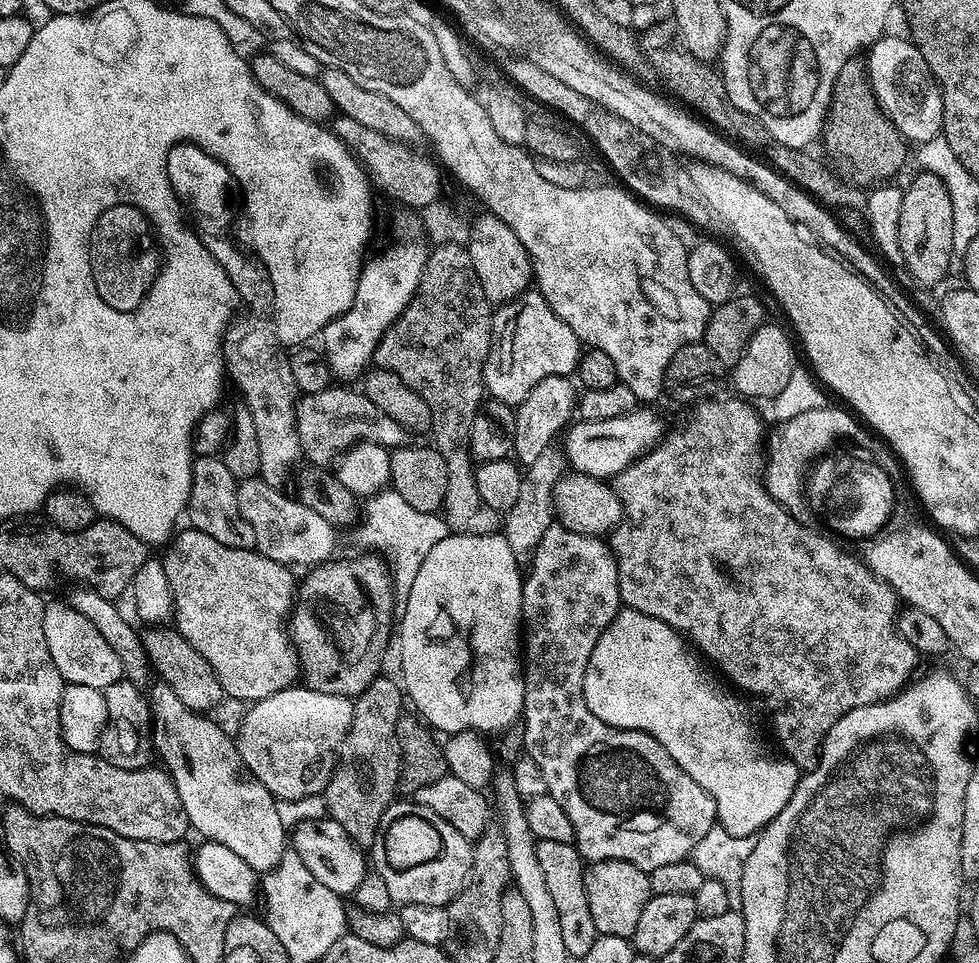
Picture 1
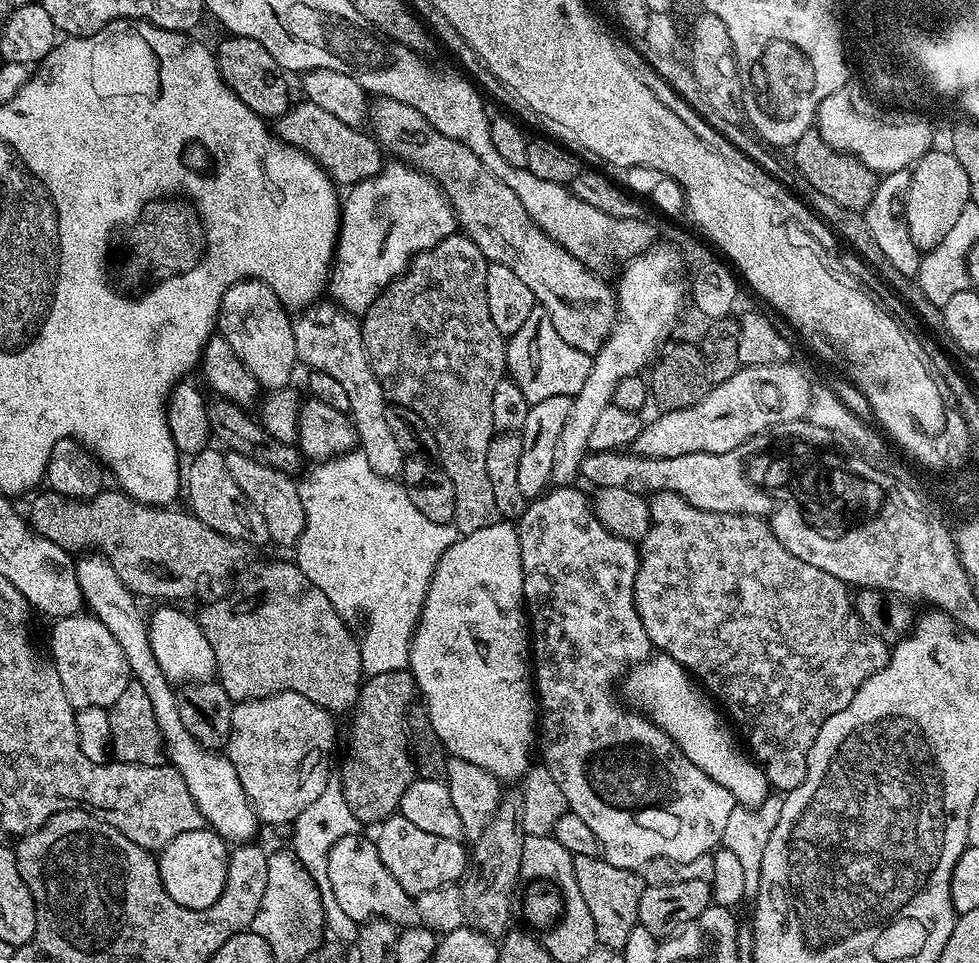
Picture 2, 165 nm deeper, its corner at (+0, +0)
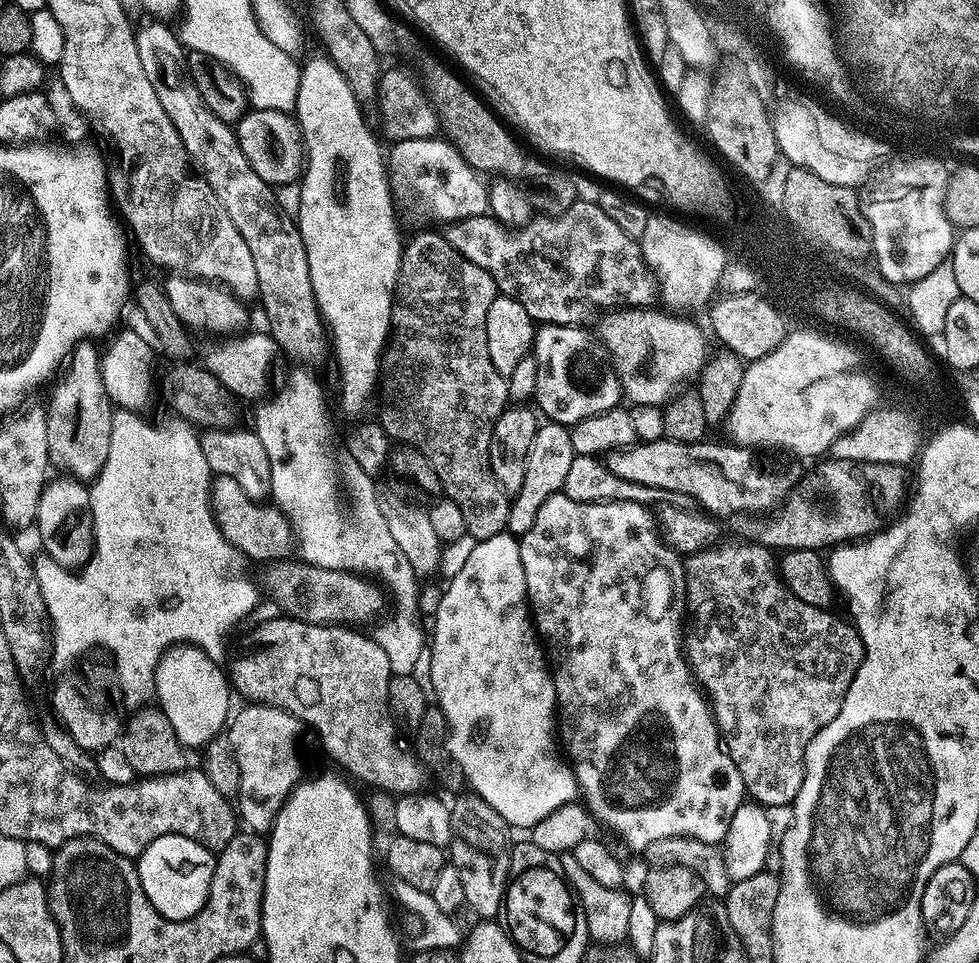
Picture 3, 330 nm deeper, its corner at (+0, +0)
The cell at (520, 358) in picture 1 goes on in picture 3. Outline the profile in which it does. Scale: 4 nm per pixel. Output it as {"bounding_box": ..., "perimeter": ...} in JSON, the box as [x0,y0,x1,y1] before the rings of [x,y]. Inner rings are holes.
{"bounding_box":[530,324,622,424],"perimeter":[[[540,324],[532,340],[530,355],[538,372],[534,404],[553,424],[577,424],[582,418],[617,407],[622,400],[620,379],[615,371],[592,353],[591,338],[576,327],[572,324]]]}

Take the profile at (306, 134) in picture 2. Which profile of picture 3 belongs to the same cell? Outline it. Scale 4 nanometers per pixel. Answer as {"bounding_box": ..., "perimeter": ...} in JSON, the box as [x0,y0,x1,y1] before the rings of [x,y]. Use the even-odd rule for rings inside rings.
{"bounding_box":[234,108,306,186],"perimeter":[[[252,108],[245,112],[234,131],[242,146],[242,154],[246,154],[246,162],[254,166],[254,174],[258,174],[262,182],[288,186],[301,179],[306,163],[304,140],[300,136],[300,125],[289,113],[276,108]]]}

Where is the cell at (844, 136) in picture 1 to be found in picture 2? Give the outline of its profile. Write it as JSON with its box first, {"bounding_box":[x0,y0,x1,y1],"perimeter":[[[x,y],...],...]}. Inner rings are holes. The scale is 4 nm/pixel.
{"bounding_box":[790,130,878,212],"perimeter":[[[810,130],[806,134],[802,134],[802,138],[798,138],[798,142],[791,145],[790,152],[792,152],[792,160],[796,163],[796,168],[800,171],[801,178],[809,184],[807,187],[811,191],[825,195],[826,198],[832,198],[839,206],[849,208],[849,210],[854,212],[867,208],[870,198],[874,198],[874,190],[878,183],[877,173],[865,166],[855,156],[832,148],[820,137],[818,131]]]}

